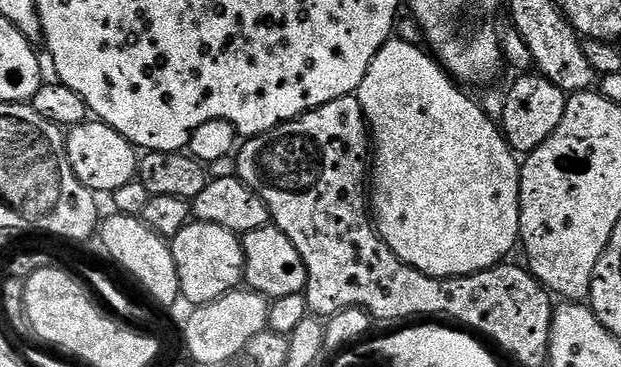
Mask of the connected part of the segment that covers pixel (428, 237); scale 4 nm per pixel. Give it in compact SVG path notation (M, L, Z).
M390 39L375 54L361 87L355 95L365 111L368 131L375 155L371 160L371 216L375 221L377 235L384 240L396 256L420 272L429 276L448 278L450 276L470 276L488 268L495 268L506 259L505 256L519 244L521 234L521 164L496 123L489 121L489 116L473 100L468 100L462 89L451 79L448 72L437 63L436 59L424 47L416 48L405 40Z

